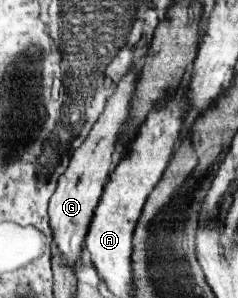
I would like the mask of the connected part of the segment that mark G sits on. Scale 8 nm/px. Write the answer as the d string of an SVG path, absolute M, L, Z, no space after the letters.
M132 65L128 73L118 81L114 93L108 97L106 107L98 121L94 123L92 131L88 133L86 141L74 151L68 169L58 177L58 187L54 195L50 197L50 227L56 239L56 247L62 253L62 259L68 263L68 267L76 269L76 263L80 261L80 251L82 243L88 233L90 219L94 215L94 209L98 205L98 199L102 195L102 189L108 181L108 175L112 171L112 161L114 161L114 151L118 145L118 137L122 131L122 125L126 125L130 117L130 105L134 99L136 91L136 81L138 81L138 71Z

